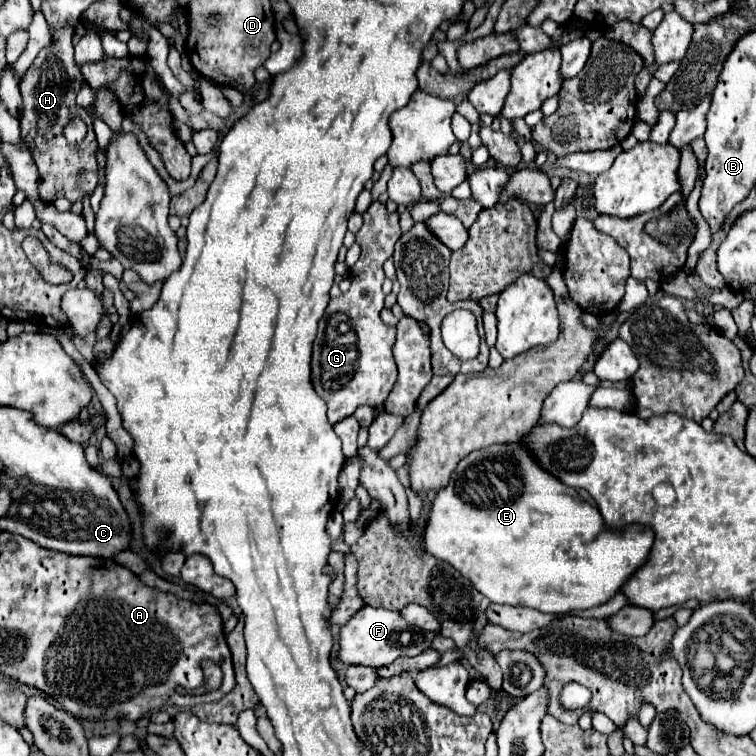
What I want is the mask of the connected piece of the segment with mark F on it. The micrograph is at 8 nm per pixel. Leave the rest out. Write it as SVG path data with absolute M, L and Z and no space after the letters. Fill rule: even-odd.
M364 605L340 629L338 661L342 661L344 665L366 665L366 667L380 669L380 667L390 665L398 657L416 657L418 653L422 653L424 649L430 647L432 639L434 639L434 633L410 627L398 611L388 611L388 609L382 609L382 607ZM402 631L412 631L408 641L406 641L406 647L400 643Z

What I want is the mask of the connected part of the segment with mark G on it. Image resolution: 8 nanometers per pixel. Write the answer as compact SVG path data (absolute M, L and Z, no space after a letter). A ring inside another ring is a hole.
M372 201L370 209L364 213L364 225L356 233L362 255L350 267L352 285L338 299L330 299L326 313L320 319L312 353L312 385L328 403L330 423L350 417L360 405L382 407L392 385L396 383L396 365L392 359L396 329L382 323L380 311L384 307L384 261L392 255L400 235L398 213L388 213L384 203Z

